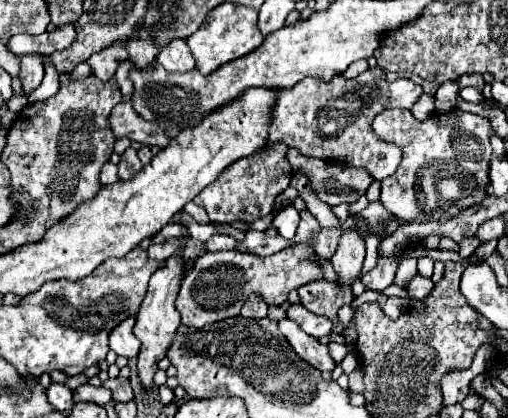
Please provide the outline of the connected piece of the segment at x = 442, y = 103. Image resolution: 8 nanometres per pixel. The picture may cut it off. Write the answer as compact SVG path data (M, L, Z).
M449 80L449 82L441 84L437 94L435 94L435 112L443 114L443 112L451 112L453 108L457 108L459 92L461 92L461 88L457 86L455 80Z

